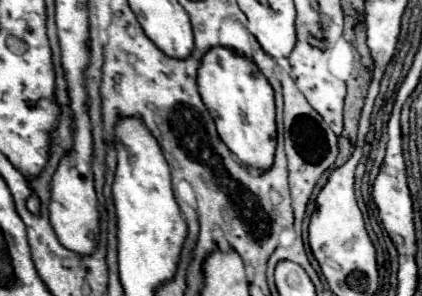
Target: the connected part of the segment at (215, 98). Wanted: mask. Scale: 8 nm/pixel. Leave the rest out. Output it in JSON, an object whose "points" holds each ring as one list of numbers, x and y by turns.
{"points":[[212,48,202,58,198,70,200,96,214,118,222,142,234,152,244,168,266,172,274,166,276,152,276,122,274,122,274,92,258,66,248,58,226,50]]}

